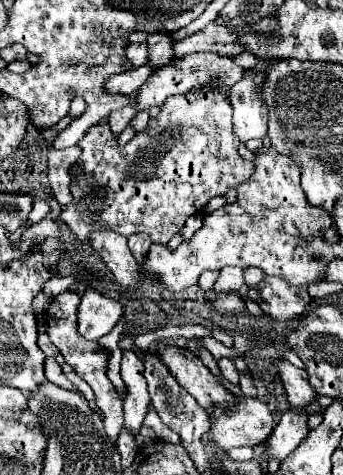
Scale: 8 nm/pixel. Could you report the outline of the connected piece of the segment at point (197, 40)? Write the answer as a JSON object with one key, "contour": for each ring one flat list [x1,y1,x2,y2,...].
{"contour":[[209,22,203,30,179,40,173,44,175,58,187,56,191,52,217,52,227,56,237,56,247,52,243,44,239,44,239,34,231,28,219,26,215,22]]}

